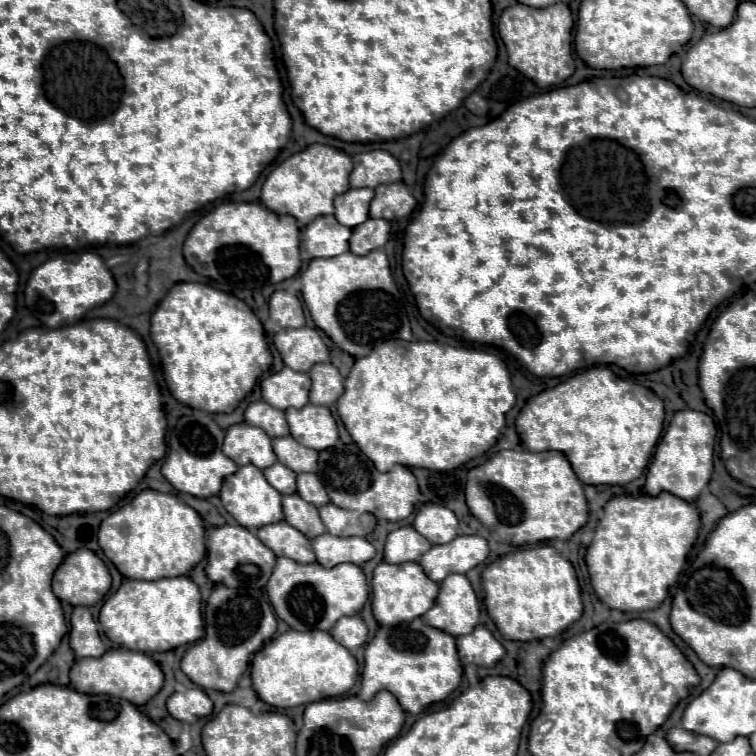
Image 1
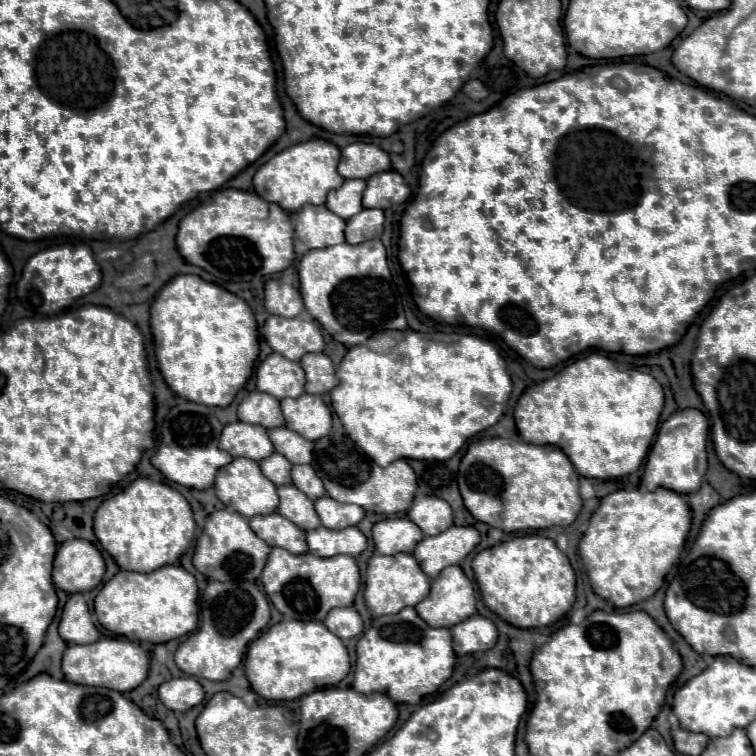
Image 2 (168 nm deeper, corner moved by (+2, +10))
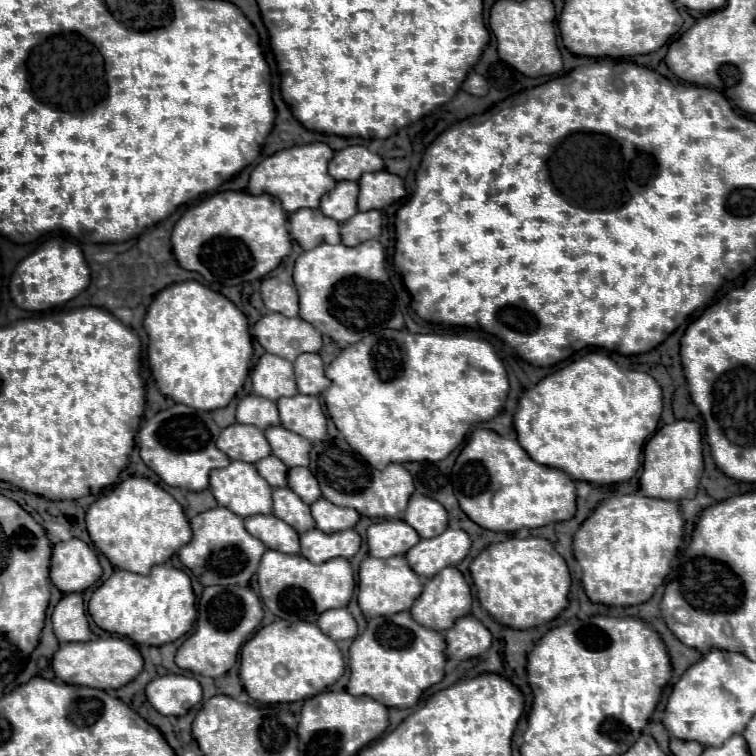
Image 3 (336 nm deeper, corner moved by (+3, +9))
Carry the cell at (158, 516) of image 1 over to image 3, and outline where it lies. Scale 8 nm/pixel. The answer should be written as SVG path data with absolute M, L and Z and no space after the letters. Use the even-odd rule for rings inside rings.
M131 476L119 482L109 494L97 498L85 514L87 532L115 568L147 574L155 564L167 562L181 546L191 540L191 526L181 504L159 484Z

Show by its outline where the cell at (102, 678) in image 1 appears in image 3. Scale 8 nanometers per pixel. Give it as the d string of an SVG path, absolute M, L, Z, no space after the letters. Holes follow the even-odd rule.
M111 636L101 640L89 642L67 642L61 644L59 650L53 654L53 672L65 684L75 686L89 686L99 690L117 690L131 682L143 670L143 658L133 642Z

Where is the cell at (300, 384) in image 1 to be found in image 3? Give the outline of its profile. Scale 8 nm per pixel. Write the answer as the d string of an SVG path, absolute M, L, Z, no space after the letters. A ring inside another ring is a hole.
M263 354L251 372L253 394L269 400L297 394L293 364L275 354Z

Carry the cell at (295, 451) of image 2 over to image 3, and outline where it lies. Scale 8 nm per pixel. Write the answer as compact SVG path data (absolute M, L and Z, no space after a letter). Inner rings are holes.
M269 426L265 430L265 438L271 444L273 454L289 468L293 466L309 466L309 450L311 442L307 442L299 434L291 434L291 430L283 426Z

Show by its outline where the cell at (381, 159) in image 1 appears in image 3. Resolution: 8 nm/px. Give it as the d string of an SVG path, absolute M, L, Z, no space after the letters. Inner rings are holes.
M347 146L329 162L329 174L335 180L357 180L361 174L377 170L383 170L383 160L365 146Z

